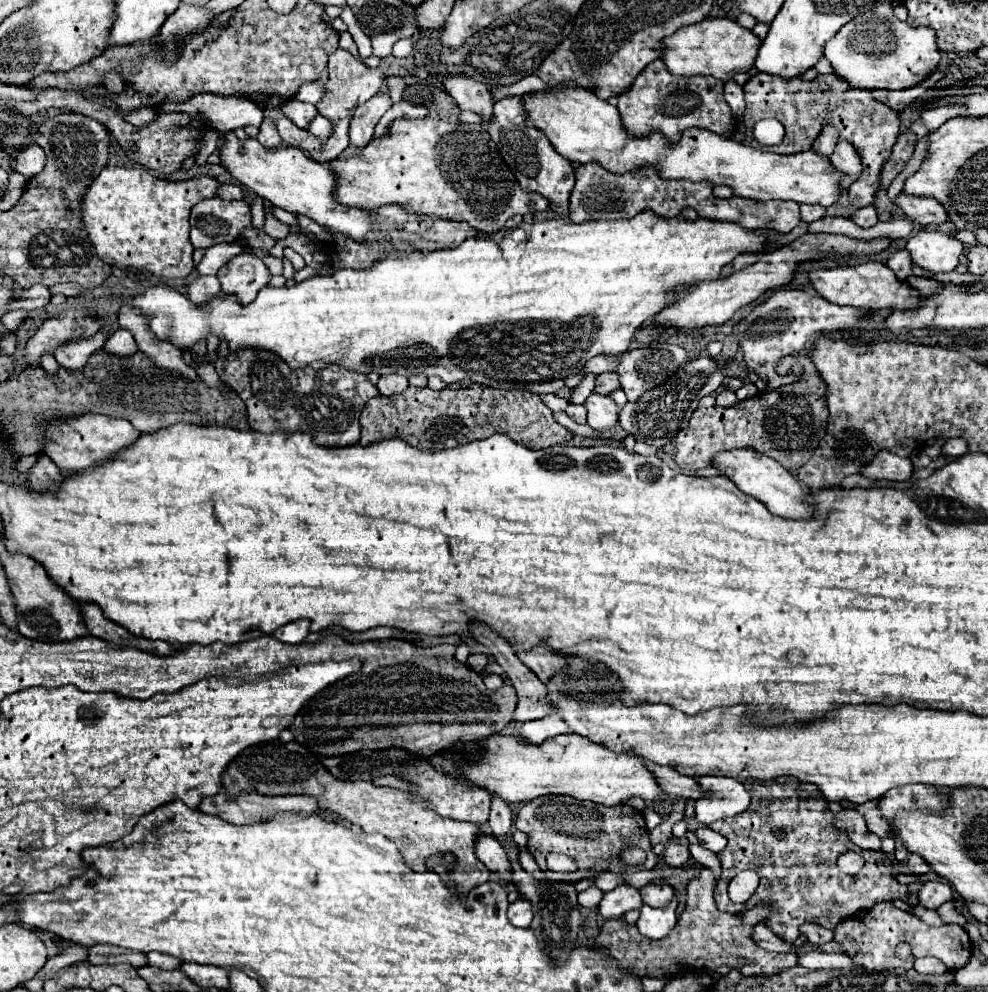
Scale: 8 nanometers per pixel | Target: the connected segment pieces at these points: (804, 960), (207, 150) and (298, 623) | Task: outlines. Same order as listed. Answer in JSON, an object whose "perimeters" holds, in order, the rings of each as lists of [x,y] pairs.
{"perimeters":[[[[808,951],[798,957],[798,965],[806,969],[860,969],[860,965],[850,965],[850,957],[840,953]]],[[[210,127],[208,135],[202,139],[202,145],[200,145],[200,153],[198,153],[198,157],[196,157],[196,165],[198,165],[198,167],[206,165],[208,157],[214,153],[214,149],[216,149],[216,139],[218,139],[218,133],[216,133],[216,131]]],[[[296,619],[296,621],[290,621],[290,623],[282,625],[282,627],[278,627],[272,635],[278,641],[294,645],[294,643],[302,643],[308,633],[310,633],[310,621],[308,619]]]]}

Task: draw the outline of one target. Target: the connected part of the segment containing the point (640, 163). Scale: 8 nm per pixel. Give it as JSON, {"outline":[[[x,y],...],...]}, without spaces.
{"outline":[[[576,85],[552,87],[544,93],[534,91],[528,93],[524,101],[530,125],[542,129],[562,157],[580,165],[598,163],[612,173],[652,167],[662,179],[688,179],[728,185],[734,195],[756,201],[790,199],[796,203],[830,207],[840,197],[840,173],[830,165],[828,157],[816,155],[812,149],[794,155],[776,155],[696,127],[686,129],[676,143],[670,143],[658,131],[634,137],[622,125],[616,105],[598,99],[590,89]]]}

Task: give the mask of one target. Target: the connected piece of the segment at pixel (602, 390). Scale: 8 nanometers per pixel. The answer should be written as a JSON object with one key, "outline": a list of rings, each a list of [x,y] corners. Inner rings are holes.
{"outline":[[[600,373],[600,375],[598,375],[598,379],[596,379],[594,393],[600,393],[600,395],[610,395],[614,389],[620,389],[618,373]]]}

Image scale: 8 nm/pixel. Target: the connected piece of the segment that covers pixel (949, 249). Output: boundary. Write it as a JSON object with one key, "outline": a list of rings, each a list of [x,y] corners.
{"outline":[[[918,231],[908,239],[906,249],[912,261],[928,271],[954,271],[964,245],[940,231]]]}

